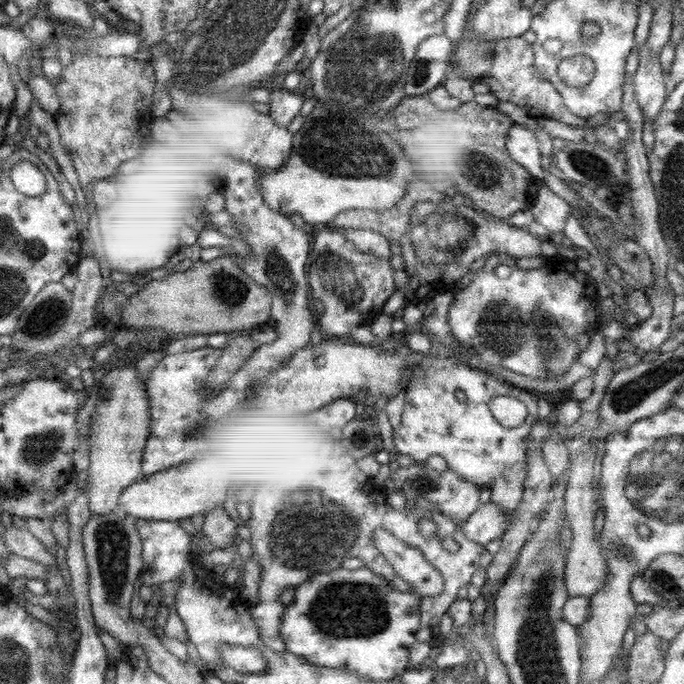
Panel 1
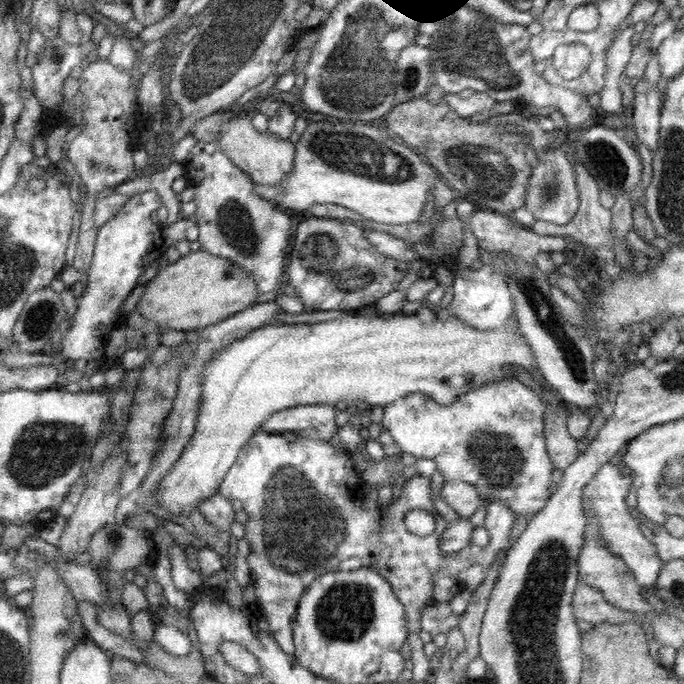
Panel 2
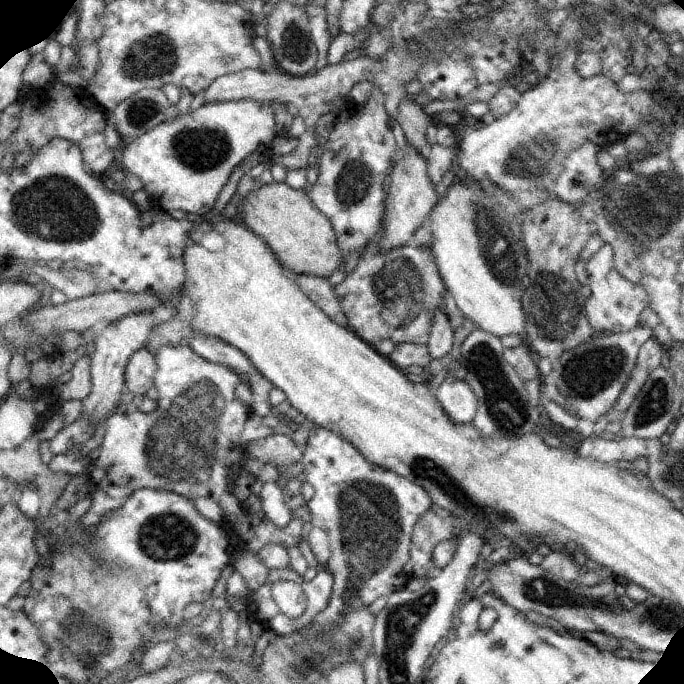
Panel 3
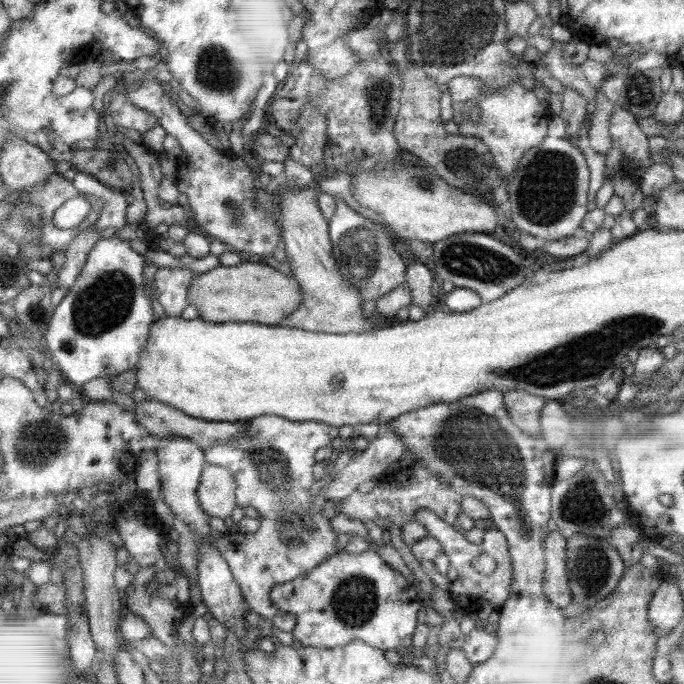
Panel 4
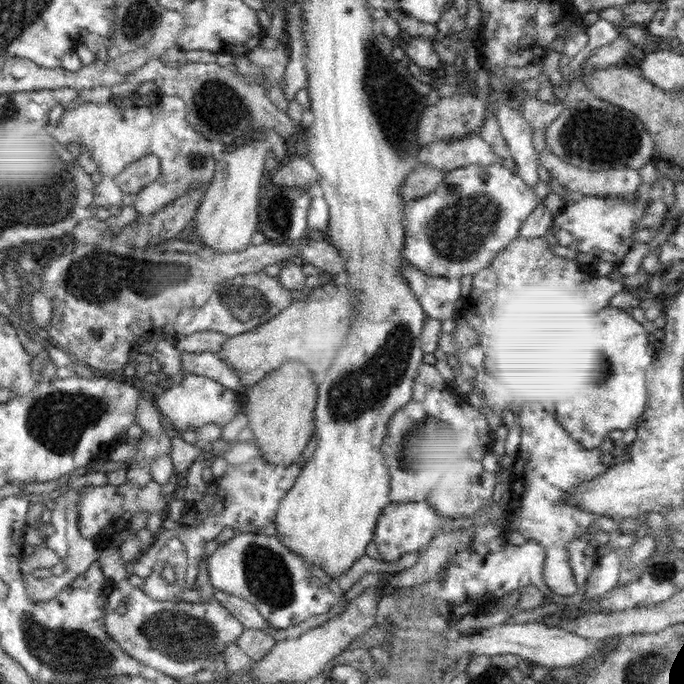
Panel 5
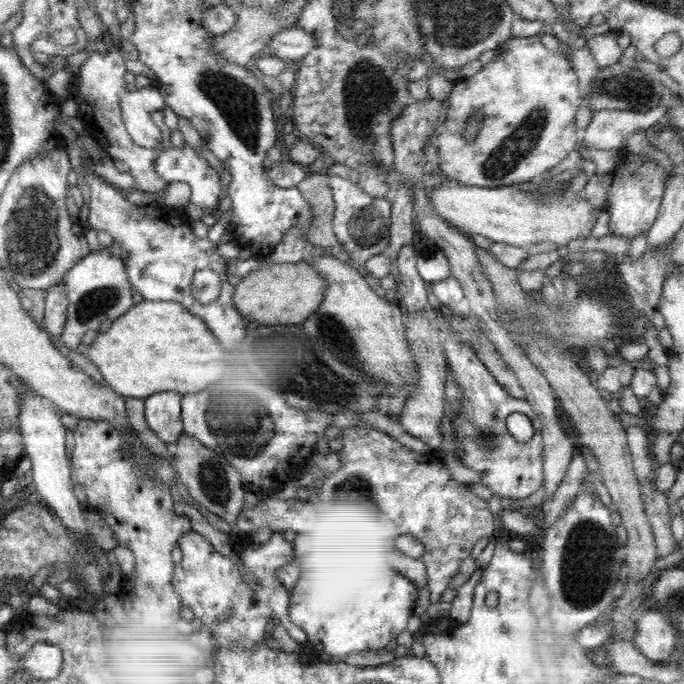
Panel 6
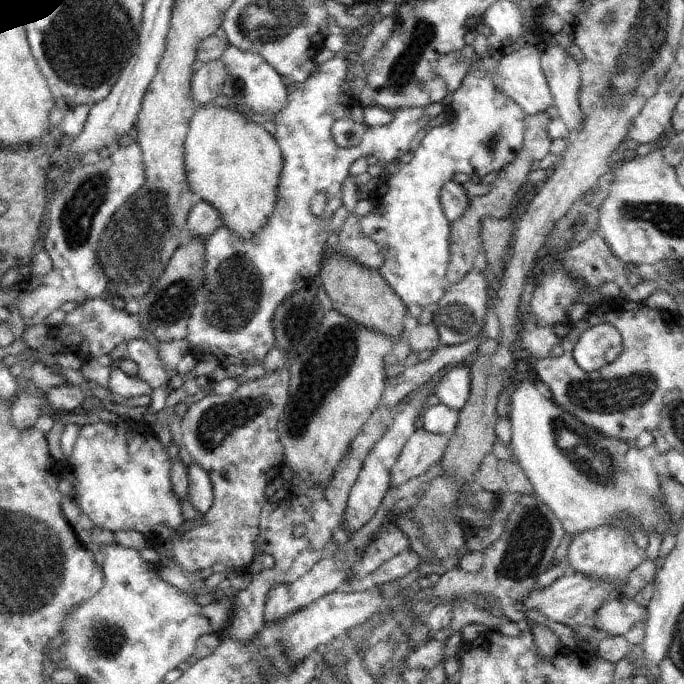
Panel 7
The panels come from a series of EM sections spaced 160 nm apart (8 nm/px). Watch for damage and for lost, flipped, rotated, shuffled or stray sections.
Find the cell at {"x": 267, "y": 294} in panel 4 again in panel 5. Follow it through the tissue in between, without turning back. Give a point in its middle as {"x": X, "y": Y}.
{"x": 280, "y": 409}

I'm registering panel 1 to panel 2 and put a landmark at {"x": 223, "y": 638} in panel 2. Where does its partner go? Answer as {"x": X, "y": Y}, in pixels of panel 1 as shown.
{"x": 214, "y": 636}

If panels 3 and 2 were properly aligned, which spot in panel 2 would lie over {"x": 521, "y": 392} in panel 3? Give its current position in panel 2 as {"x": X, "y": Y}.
{"x": 515, "y": 249}

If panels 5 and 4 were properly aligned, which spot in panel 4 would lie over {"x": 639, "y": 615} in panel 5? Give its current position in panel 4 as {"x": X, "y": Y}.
{"x": 120, "y": 679}

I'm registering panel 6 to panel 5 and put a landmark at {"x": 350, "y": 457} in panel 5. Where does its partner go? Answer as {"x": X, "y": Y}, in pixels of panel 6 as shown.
{"x": 221, "y": 362}

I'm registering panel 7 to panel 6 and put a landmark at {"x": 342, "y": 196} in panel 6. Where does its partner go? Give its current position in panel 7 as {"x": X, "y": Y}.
{"x": 467, "y": 274}

